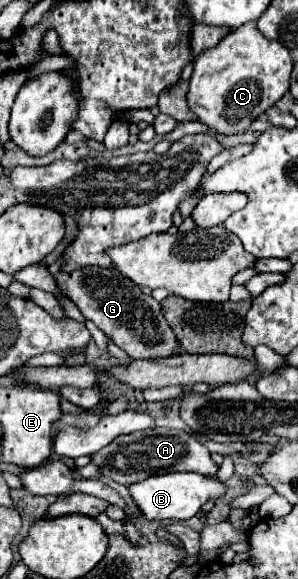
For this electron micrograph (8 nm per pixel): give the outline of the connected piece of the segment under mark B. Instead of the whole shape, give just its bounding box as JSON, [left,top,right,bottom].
[129,472,227,522]

